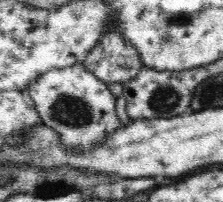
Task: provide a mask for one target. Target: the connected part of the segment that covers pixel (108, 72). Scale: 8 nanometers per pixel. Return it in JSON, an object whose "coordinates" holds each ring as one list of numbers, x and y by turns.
{"coordinates":[[108,33,85,58,85,68,101,82,123,84,135,78,141,70,142,62,133,43,129,43,119,33]]}

